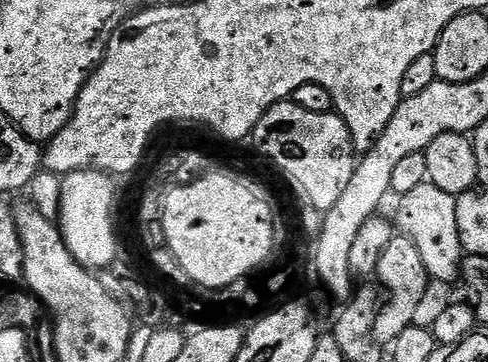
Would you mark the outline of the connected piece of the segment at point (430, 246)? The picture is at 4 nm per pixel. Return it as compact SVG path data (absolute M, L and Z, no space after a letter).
M433 182L419 184L412 192L407 192L400 199L401 207L397 210L395 226L404 237L410 238L423 256L425 271L435 282L453 284L458 281L463 261L463 251L459 240L457 223L457 200L454 195L443 192Z

